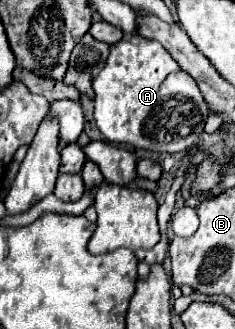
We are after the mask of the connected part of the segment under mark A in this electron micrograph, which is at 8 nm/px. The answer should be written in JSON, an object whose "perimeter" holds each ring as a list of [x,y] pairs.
{"perimeter":[[[130,36],[130,40],[120,40],[112,46],[106,66],[94,80],[94,92],[94,118],[104,138],[152,152],[184,152],[198,142],[200,134],[204,132],[204,122],[210,114],[206,100],[196,88],[196,80],[192,80],[192,76],[188,76],[188,72],[184,72],[176,60],[172,60],[162,44],[142,36]]]}

